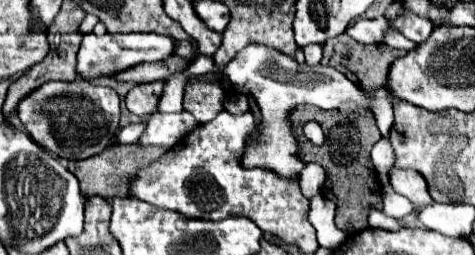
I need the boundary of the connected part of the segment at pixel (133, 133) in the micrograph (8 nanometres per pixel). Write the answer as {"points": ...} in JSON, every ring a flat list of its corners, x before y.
{"points":[[146,120,140,122,140,124,128,124,126,128,122,128,122,130,116,134,114,144,118,144,118,142,122,142,122,144,134,144,134,142,138,142,140,134,144,132,144,128,146,128]]}

